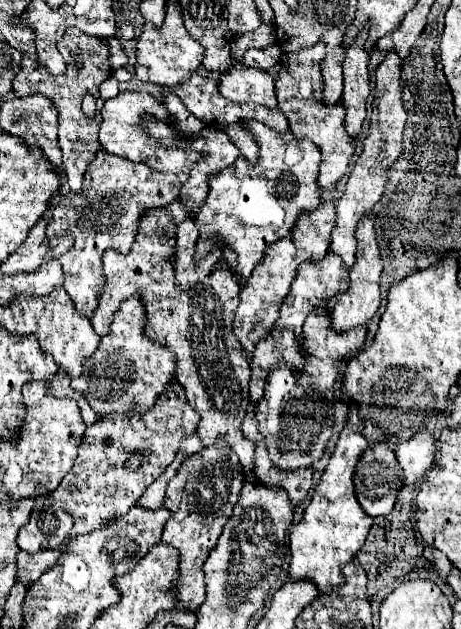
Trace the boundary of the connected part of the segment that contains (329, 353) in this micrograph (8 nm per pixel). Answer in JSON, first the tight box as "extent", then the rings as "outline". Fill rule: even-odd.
{"extent":[254,311,356,471],"outline":[[[314,311],[314,315],[310,315],[310,319],[304,323],[304,333],[306,351],[310,355],[304,373],[296,377],[290,367],[274,367],[274,371],[270,371],[270,379],[266,381],[264,397],[254,409],[254,419],[258,421],[258,431],[266,439],[270,459],[276,467],[284,471],[310,467],[320,461],[334,425],[334,385],[340,373],[338,365],[342,363],[342,357],[338,355],[348,355],[350,349],[356,349],[352,337],[344,337],[336,331],[330,331],[328,311]]]}

